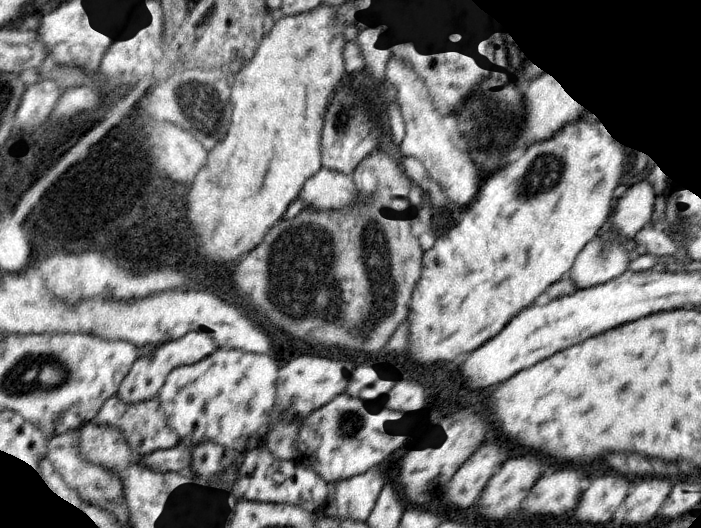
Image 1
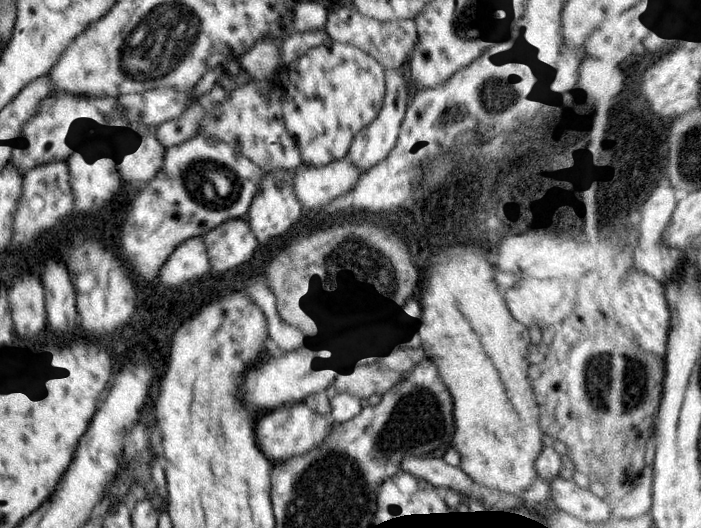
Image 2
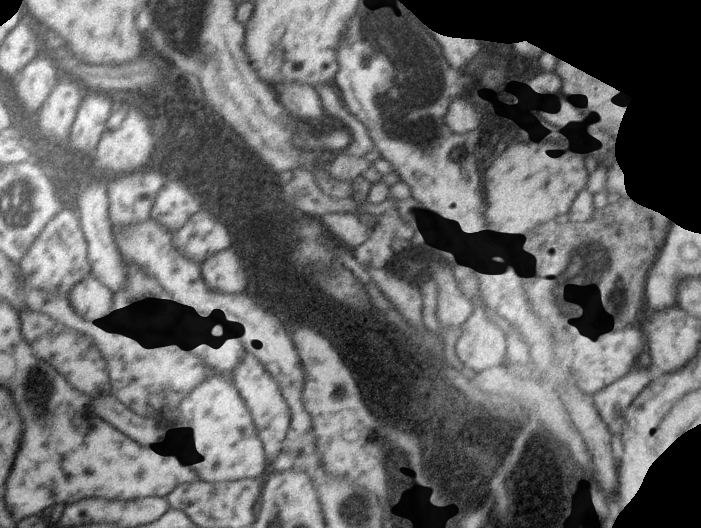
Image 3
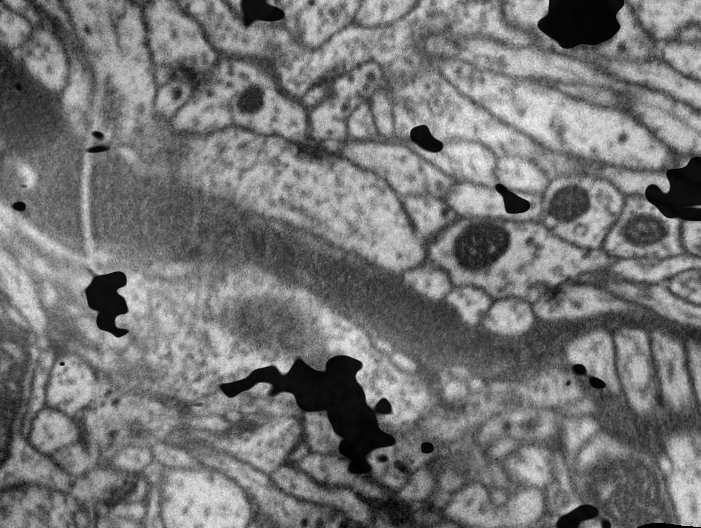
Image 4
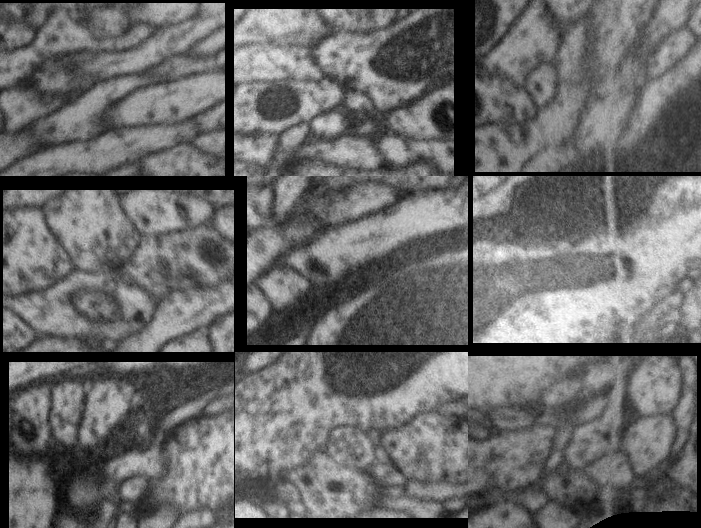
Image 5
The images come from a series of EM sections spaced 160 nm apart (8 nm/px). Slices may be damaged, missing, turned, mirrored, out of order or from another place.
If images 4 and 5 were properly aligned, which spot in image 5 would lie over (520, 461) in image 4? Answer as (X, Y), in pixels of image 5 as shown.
(185, 459)

